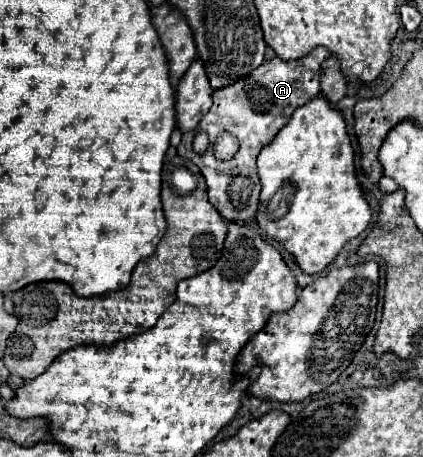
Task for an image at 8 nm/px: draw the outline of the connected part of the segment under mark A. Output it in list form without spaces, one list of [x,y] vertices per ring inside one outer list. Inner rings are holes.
[[[319,46],[311,54],[307,54],[307,58],[299,58],[291,62],[273,58],[271,62],[263,62],[259,68],[255,68],[255,72],[251,72],[249,78],[237,80],[231,86],[215,90],[213,106],[203,116],[199,126],[183,134],[177,152],[179,156],[189,158],[199,166],[207,182],[209,202],[219,210],[219,214],[227,222],[247,222],[257,212],[259,192],[261,192],[261,182],[257,178],[257,166],[255,166],[257,154],[261,152],[263,146],[267,146],[277,136],[277,132],[289,122],[289,118],[299,106],[307,104],[311,98],[319,94],[319,66],[327,56],[329,50]],[[197,132],[205,132],[209,136],[209,148],[203,154],[197,154],[193,150],[193,138],[197,136]],[[221,132],[231,132],[239,140],[237,154],[227,162],[217,160],[211,150],[213,140]]]

